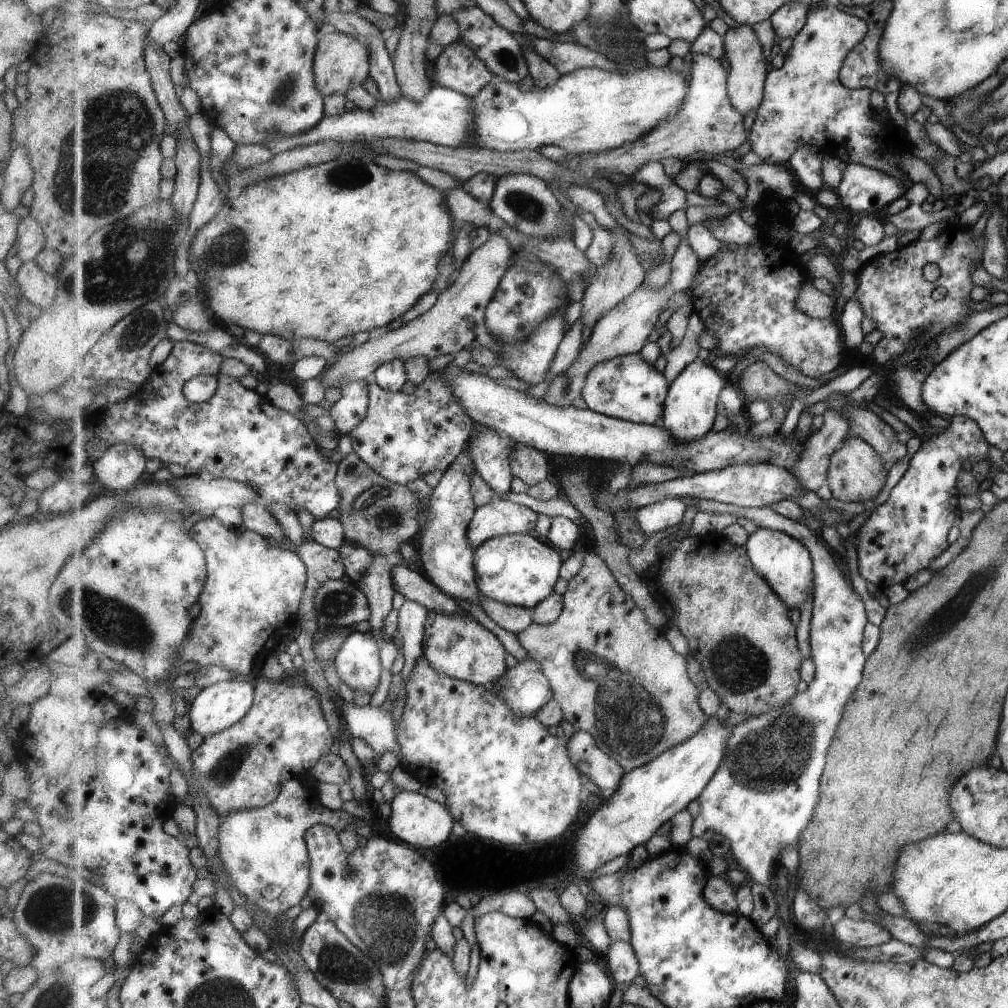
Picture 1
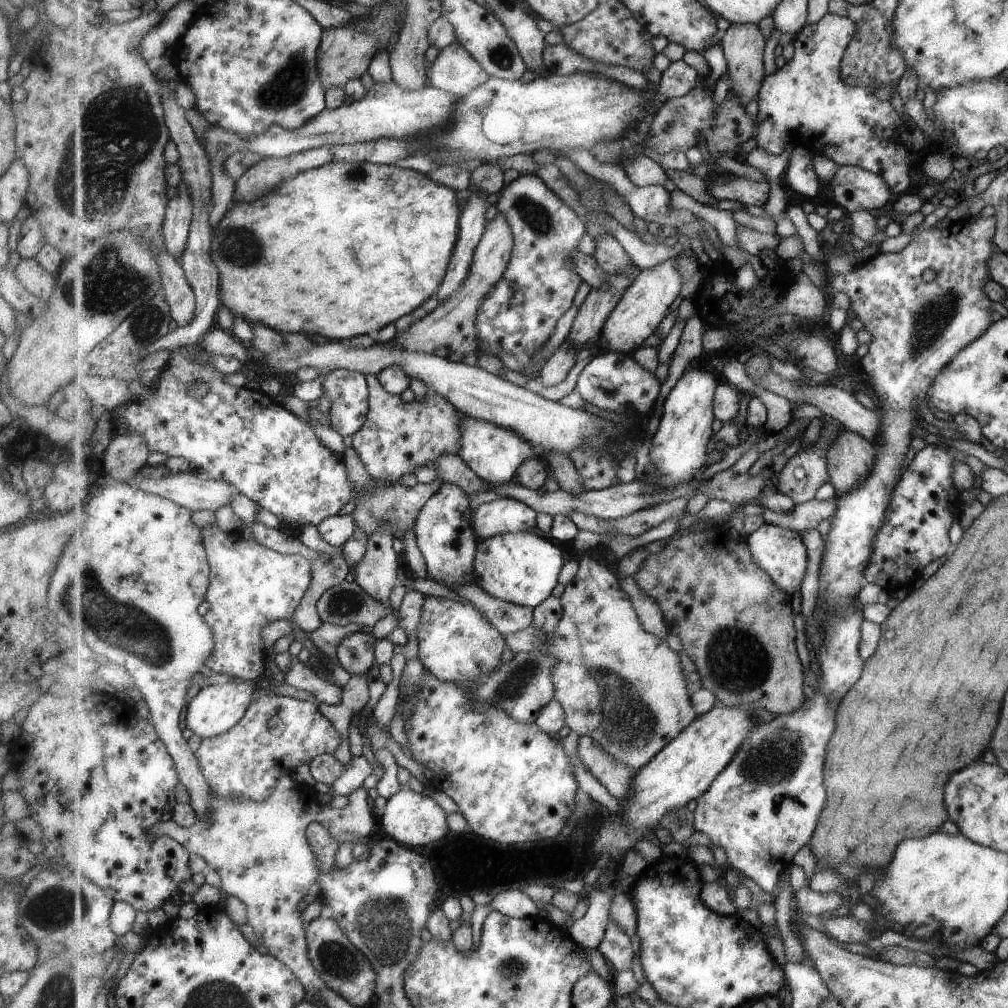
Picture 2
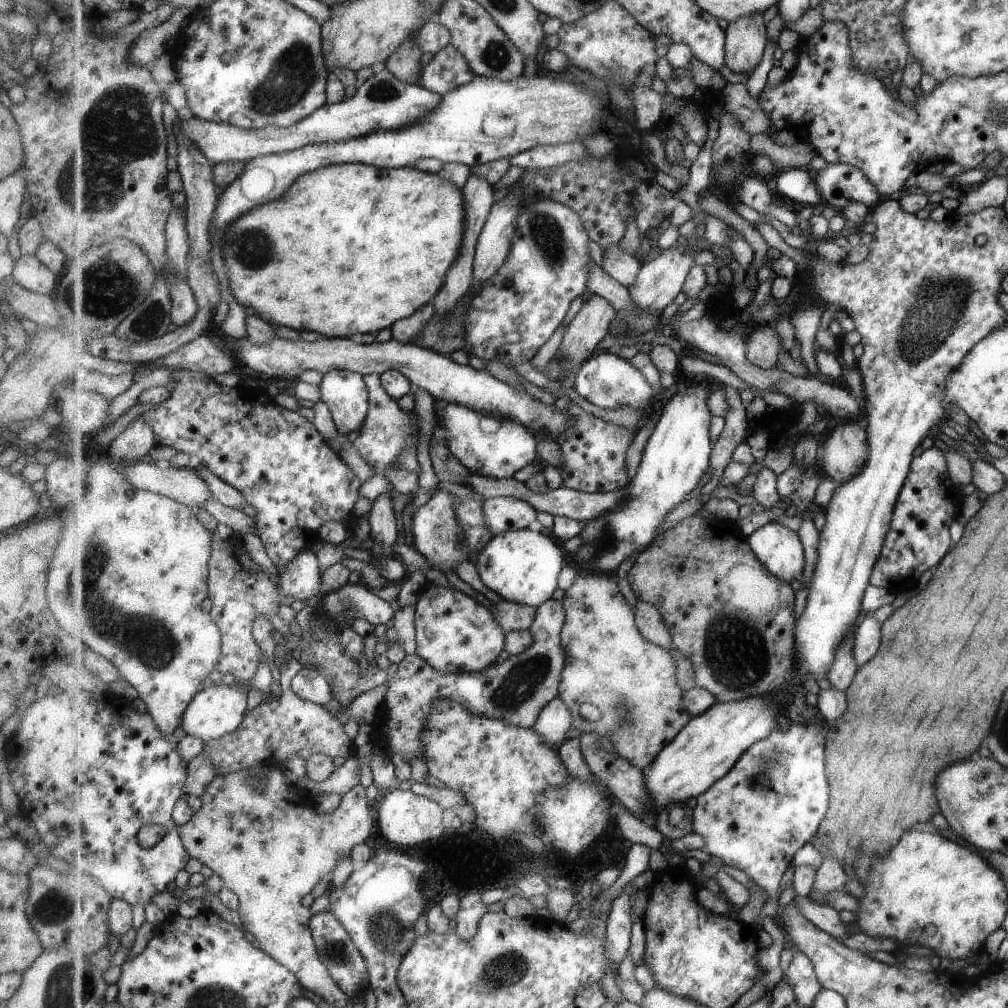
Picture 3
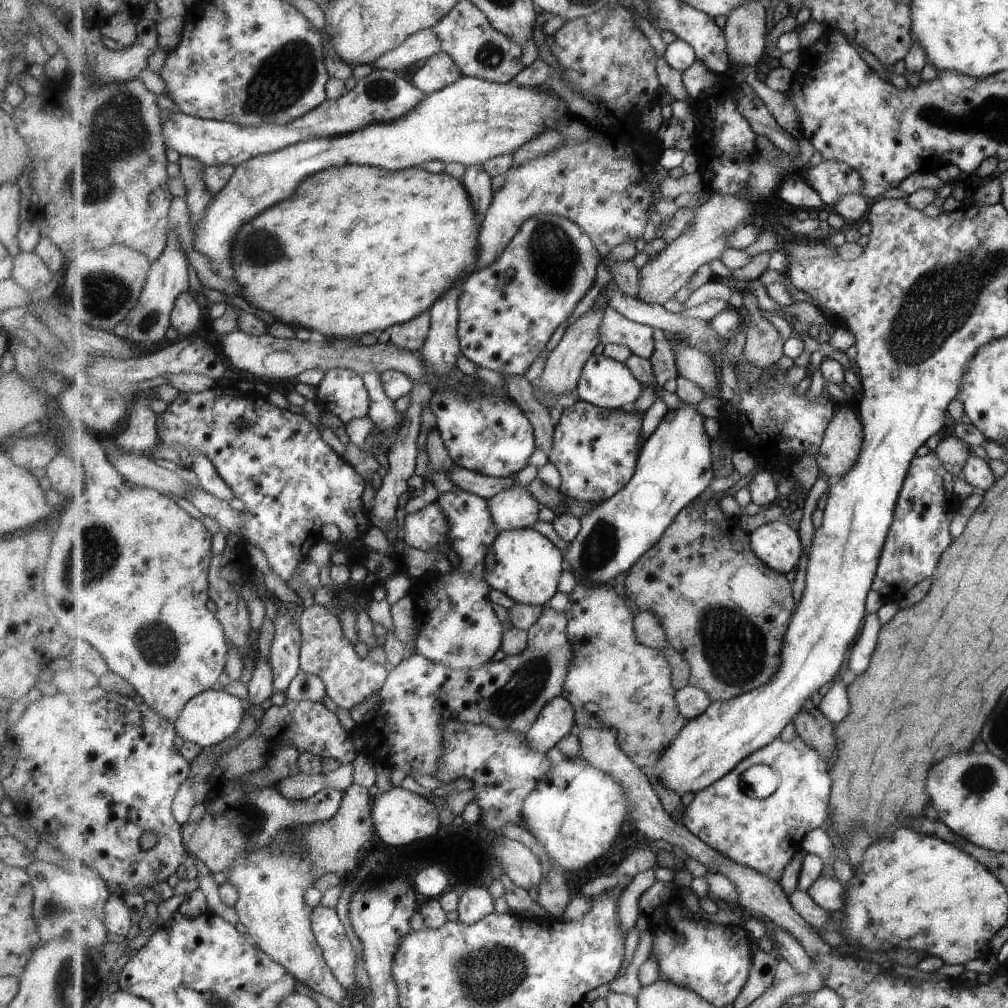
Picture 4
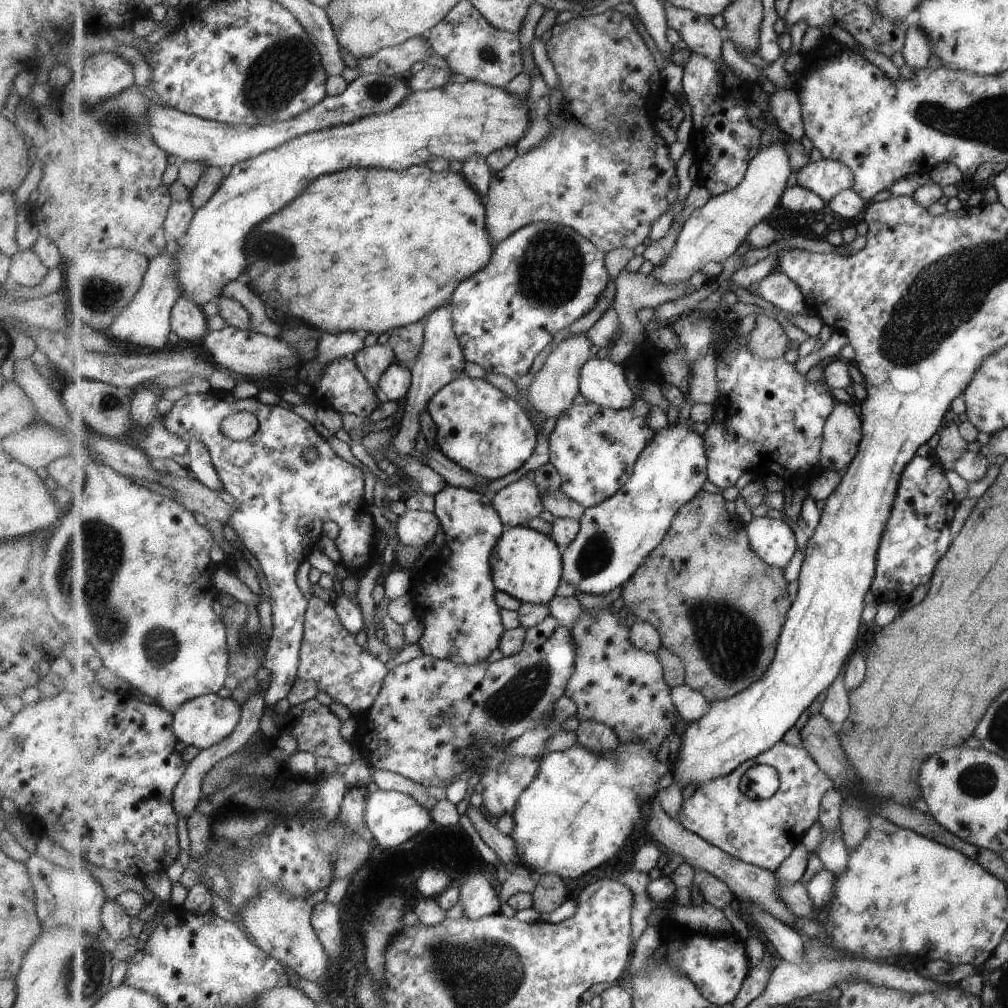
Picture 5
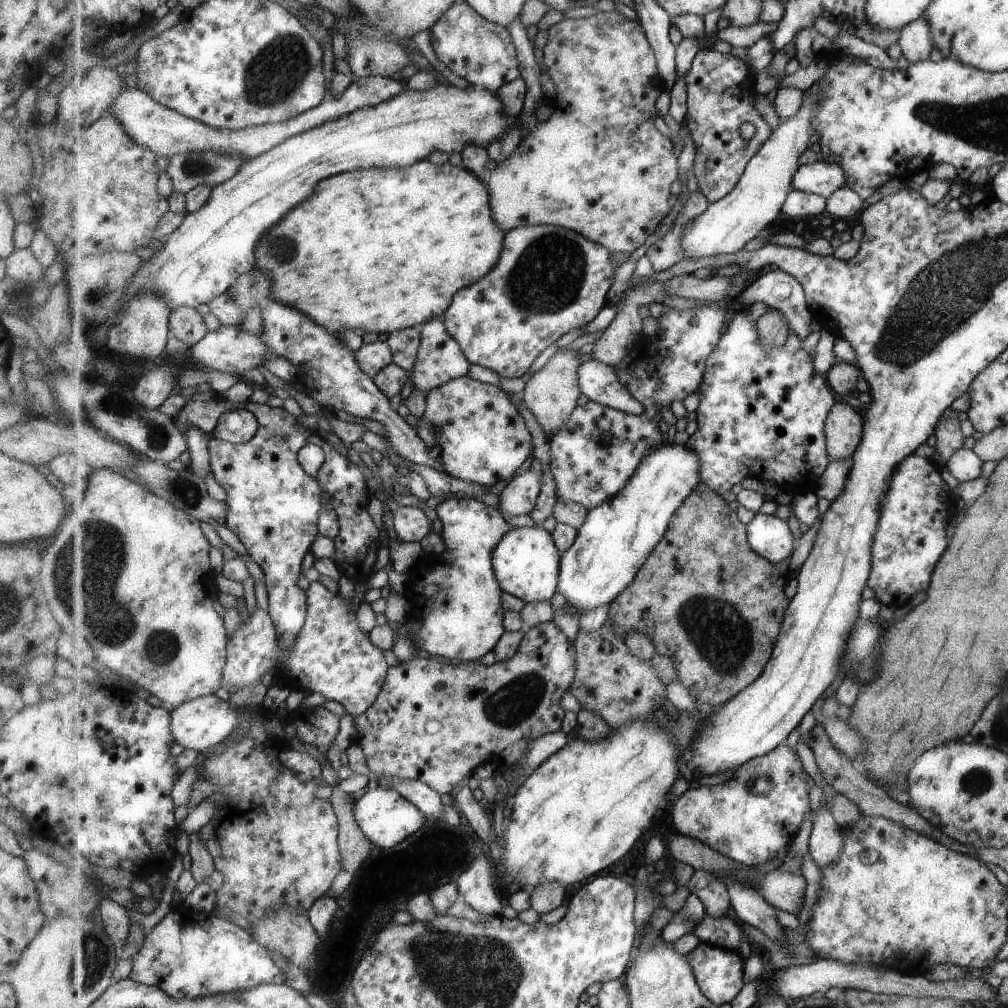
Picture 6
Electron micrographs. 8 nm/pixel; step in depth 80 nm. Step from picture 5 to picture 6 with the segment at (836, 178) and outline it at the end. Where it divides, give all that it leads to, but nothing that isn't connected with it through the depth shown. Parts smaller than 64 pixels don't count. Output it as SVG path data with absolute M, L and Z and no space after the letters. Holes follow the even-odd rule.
M820 160L801 165L794 176L792 188L828 199L837 189L846 186L847 177L839 162Z

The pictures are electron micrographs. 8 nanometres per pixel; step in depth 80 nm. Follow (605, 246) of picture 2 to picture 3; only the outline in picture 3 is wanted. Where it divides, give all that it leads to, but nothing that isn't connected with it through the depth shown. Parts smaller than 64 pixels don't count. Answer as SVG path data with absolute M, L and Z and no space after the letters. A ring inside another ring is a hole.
M619 244L603 250L601 265L628 290L635 284L636 276L642 269L642 264L636 255L627 254L619 248Z

